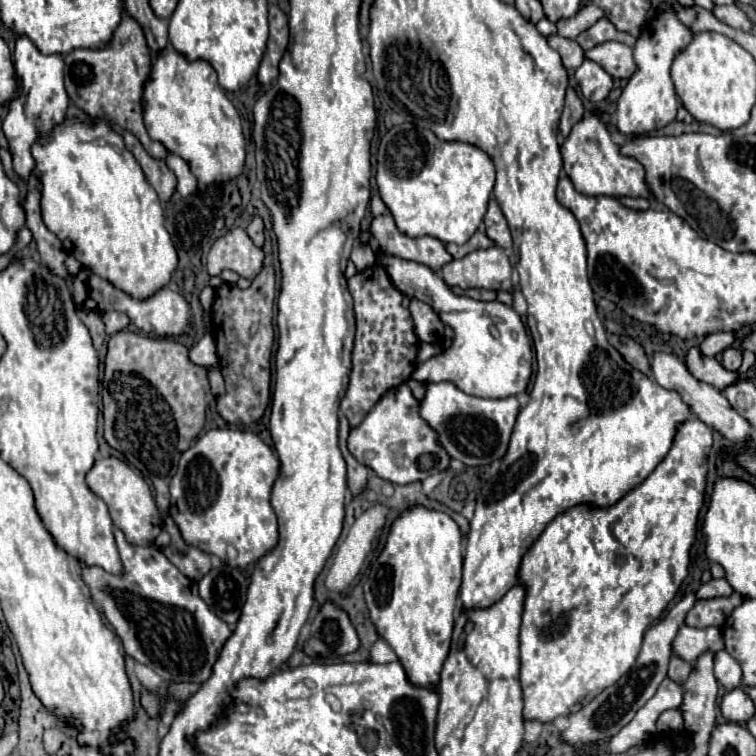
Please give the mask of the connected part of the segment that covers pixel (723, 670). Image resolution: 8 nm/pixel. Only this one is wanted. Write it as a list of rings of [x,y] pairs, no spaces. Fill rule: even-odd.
[[[718,651],[714,655],[714,675],[718,683],[732,691],[742,685],[742,669],[734,657],[730,657],[726,651]]]

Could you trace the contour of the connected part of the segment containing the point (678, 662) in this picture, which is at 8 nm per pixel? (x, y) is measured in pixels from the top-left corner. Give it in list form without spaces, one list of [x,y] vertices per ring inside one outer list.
[[[672,655],[670,657],[670,679],[674,679],[676,683],[684,683],[686,675],[692,671],[692,665],[686,663],[684,659],[680,659],[678,655]]]

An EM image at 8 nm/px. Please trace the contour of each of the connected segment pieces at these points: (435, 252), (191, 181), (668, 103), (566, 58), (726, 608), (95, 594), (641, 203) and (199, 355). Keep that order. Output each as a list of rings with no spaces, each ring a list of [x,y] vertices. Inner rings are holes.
[[[390,213],[374,217],[370,231],[374,235],[376,245],[388,255],[394,255],[394,257],[400,257],[406,261],[422,263],[422,265],[430,267],[432,271],[440,271],[442,265],[452,261],[452,255],[444,249],[442,241],[438,241],[434,237],[408,237],[408,235],[404,235],[396,227],[394,217]]]
[[[168,153],[166,163],[168,163],[168,167],[174,171],[174,175],[176,175],[176,179],[178,179],[176,191],[178,191],[182,197],[186,197],[186,195],[194,193],[194,191],[196,191],[196,183],[198,183],[198,181],[196,181],[196,177],[192,175],[192,171],[190,171],[188,163],[186,163],[184,159],[180,159],[178,155],[174,155],[174,153]]]
[[[666,9],[646,23],[634,45],[634,59],[638,71],[630,77],[628,85],[624,87],[616,109],[616,127],[624,137],[630,139],[636,135],[644,135],[648,131],[666,127],[676,119],[678,97],[670,79],[670,65],[672,59],[690,43],[690,39],[692,31],[676,17],[674,11]]]
[[[550,35],[548,43],[550,43],[552,49],[556,49],[560,53],[562,63],[564,63],[566,69],[576,69],[576,67],[582,65],[584,51],[582,51],[582,47],[576,41],[560,37],[560,35]]]
[[[732,593],[730,599],[706,599],[706,601],[696,601],[694,607],[686,615],[686,625],[690,627],[710,627],[716,625],[720,627],[726,621],[726,615],[734,607],[742,603],[742,597],[738,593]]]
[[[114,529],[114,537],[116,537],[116,545],[118,545],[120,559],[124,565],[124,571],[120,575],[112,575],[98,565],[86,565],[84,561],[80,561],[82,579],[90,589],[96,609],[104,615],[106,623],[114,629],[114,633],[122,641],[124,653],[128,657],[150,667],[162,679],[168,679],[174,683],[202,685],[204,681],[210,679],[212,667],[214,667],[224,643],[232,635],[232,631],[200,599],[196,581],[186,579],[162,553],[156,553],[152,547],[140,549],[138,545],[128,543],[120,529]]]
[[[622,197],[620,203],[626,205],[626,207],[630,207],[630,209],[634,209],[634,211],[646,211],[646,209],[650,209],[650,201],[644,199],[644,197]]]
[[[204,335],[200,341],[196,341],[196,343],[188,349],[188,357],[190,357],[190,361],[196,363],[196,365],[204,365],[204,367],[218,365],[218,355],[216,355],[216,347],[214,347],[214,337],[212,337],[212,335]]]

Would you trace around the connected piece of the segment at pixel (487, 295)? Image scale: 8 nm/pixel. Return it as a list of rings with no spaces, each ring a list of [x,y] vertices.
[[[454,287],[452,289],[456,295],[464,295],[464,297],[472,297],[472,299],[478,299],[478,301],[494,301],[496,299],[496,291],[488,291],[488,289],[458,289]]]

